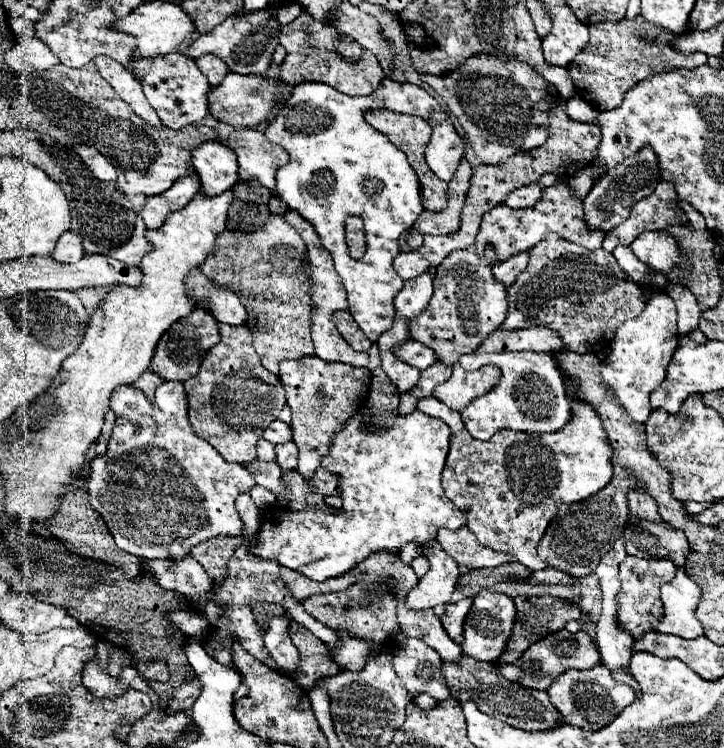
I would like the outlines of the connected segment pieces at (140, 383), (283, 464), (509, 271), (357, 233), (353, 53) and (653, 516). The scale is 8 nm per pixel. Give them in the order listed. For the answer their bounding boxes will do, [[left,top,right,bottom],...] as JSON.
[[134,370,164,400],[276,440,298,472],[492,250,530,286],[346,228,366,260],[336,36,362,60],[628,490,664,524]]

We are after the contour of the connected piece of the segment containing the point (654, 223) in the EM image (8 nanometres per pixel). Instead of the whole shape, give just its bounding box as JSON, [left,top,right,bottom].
[602,182,686,252]

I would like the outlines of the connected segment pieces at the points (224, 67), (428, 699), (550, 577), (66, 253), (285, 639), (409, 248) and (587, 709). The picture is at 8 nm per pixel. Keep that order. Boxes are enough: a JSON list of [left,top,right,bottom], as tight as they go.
[[196,54,228,86],[412,694,440,708],[528,568,576,584],[51,232,84,263],[264,618,300,675],[398,230,422,252],[548,664,636,730]]

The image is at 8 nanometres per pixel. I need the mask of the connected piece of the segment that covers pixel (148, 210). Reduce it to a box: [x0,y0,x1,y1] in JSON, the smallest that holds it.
[140,174,200,230]

